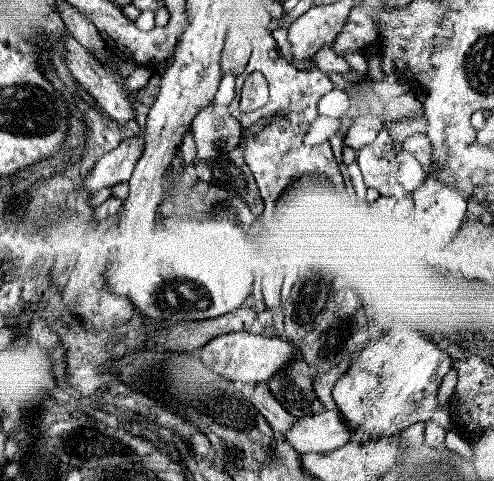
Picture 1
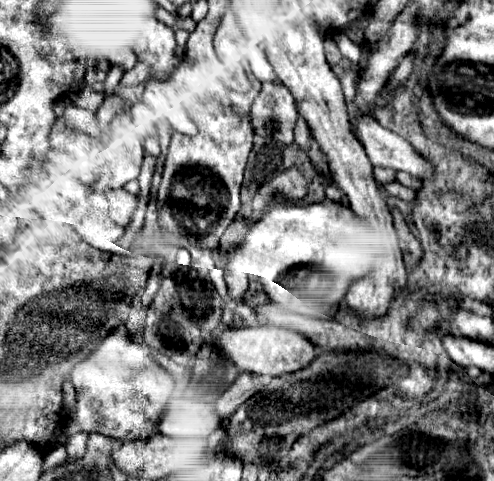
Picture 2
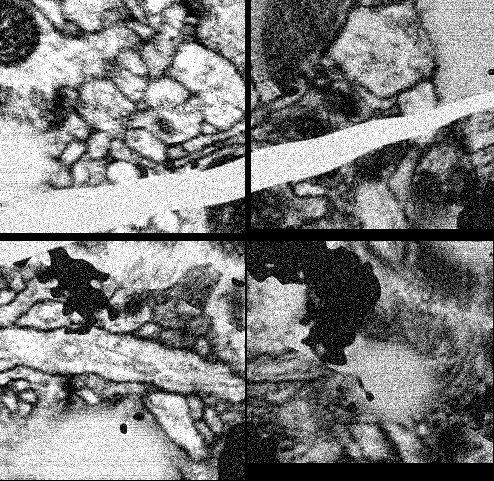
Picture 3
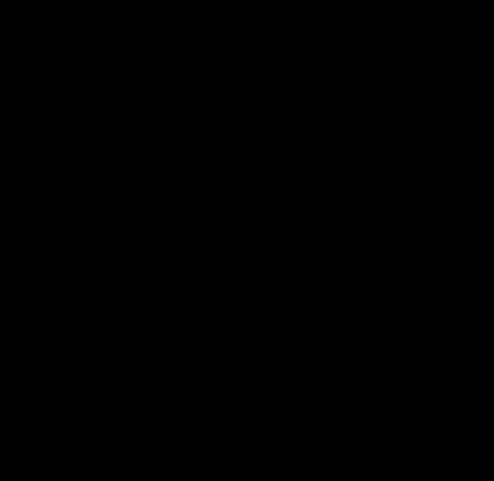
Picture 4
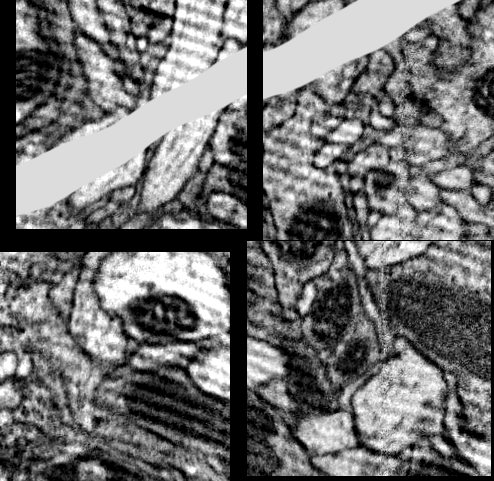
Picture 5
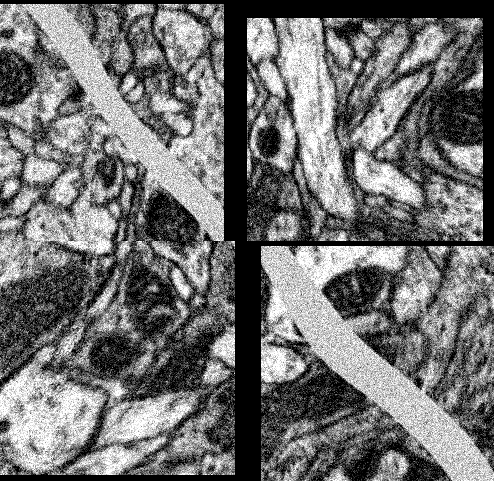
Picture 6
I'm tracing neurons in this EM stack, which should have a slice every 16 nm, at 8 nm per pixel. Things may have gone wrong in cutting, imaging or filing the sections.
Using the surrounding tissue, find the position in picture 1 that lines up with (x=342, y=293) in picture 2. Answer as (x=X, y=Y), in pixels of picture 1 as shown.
(x=138, y=309)

